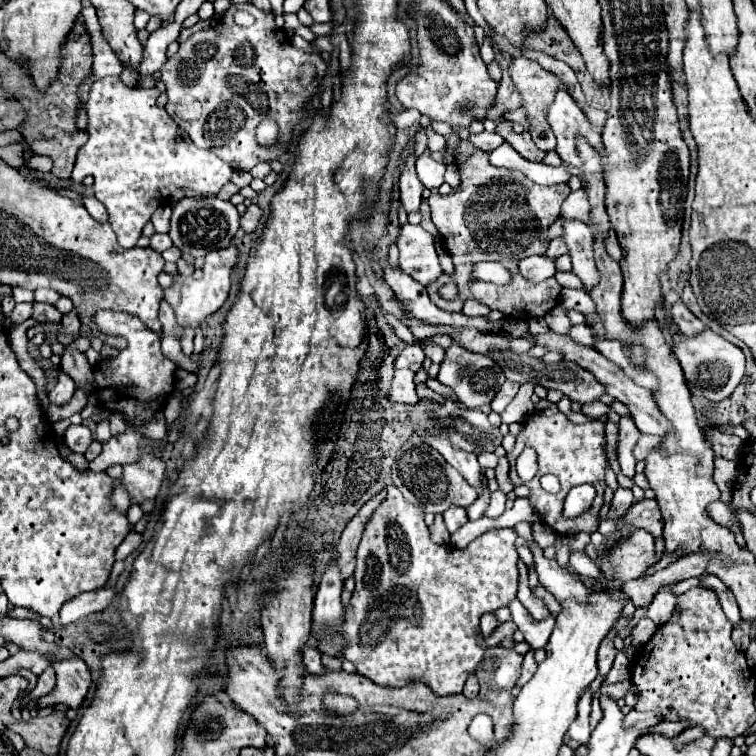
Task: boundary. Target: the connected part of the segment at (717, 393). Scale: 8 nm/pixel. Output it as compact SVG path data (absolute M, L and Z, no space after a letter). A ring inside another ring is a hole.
M707 329L705 333L697 335L697 337L685 337L685 335L677 335L673 339L673 353L679 359L685 379L689 383L689 391L695 397L705 397L713 403L719 403L723 399L727 399L735 387L739 385L743 373L745 373L745 355L743 351L729 343L727 339L723 339L721 335L713 333L711 329Z

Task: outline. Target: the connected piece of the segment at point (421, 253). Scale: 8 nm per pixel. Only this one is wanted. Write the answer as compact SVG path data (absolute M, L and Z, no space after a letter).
M403 225L401 235L397 239L397 247L399 269L411 275L421 285L433 283L443 273L435 251L435 241L419 225Z

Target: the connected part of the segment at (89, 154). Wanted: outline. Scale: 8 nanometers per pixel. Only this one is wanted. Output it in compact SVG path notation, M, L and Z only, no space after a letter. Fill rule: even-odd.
M119 77L97 79L91 85L85 113L89 141L79 149L73 169L73 181L81 183L85 175L95 177L95 197L107 207L109 223L121 247L133 247L141 229L149 223L161 199L171 197L177 187L191 189L199 195L217 195L231 181L233 169L213 151L189 143L175 143L177 123L155 101L159 89L127 87Z

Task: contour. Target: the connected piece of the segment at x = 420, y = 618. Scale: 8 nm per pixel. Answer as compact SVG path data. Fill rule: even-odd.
M385 485L385 493L387 497L379 503L379 507L373 511L369 523L365 523L363 529L363 537L357 549L357 565L355 565L355 591L351 597L351 605L349 609L345 609L345 635L347 635L347 649L345 649L345 659L349 659L355 667L357 673L369 677L373 683L379 683L383 687L403 687L411 681L423 681L427 683L437 695L451 695L451 693L461 693L465 679L469 673L475 673L477 663L483 657L483 647L477 645L475 641L475 631L479 629L479 617L483 613L495 611L497 607L505 607L509 603L509 599L517 597L517 549L515 549L515 531L513 529L493 529L487 531L485 535L477 537L475 541L471 541L465 549L457 549L451 545L435 545L429 537L429 529L423 521L423 511L419 507L413 507L413 503L405 501L405 497L401 495L401 491L395 485Z

